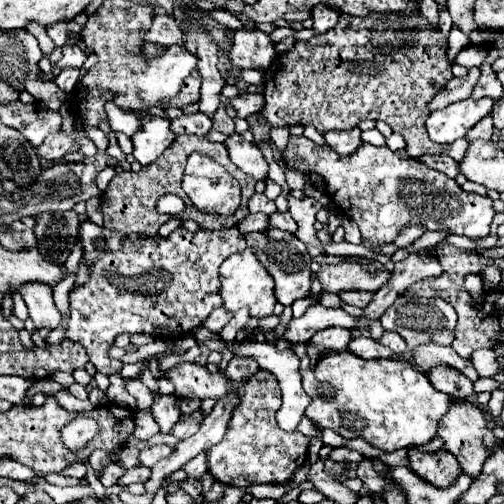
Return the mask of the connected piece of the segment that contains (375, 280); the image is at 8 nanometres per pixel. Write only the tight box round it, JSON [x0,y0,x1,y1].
[316,264,392,292]

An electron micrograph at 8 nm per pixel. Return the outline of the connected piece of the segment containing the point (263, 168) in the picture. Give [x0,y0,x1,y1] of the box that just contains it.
[224,134,268,180]

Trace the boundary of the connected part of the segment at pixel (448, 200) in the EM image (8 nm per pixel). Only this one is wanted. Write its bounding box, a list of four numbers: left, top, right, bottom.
[286,136,496,254]

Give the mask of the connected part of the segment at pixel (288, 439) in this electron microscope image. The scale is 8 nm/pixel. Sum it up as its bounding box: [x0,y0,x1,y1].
[208,370,310,488]

